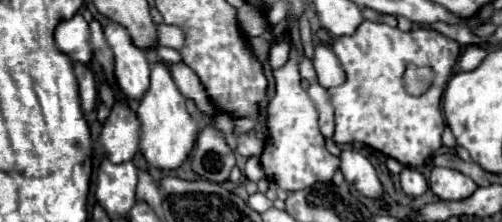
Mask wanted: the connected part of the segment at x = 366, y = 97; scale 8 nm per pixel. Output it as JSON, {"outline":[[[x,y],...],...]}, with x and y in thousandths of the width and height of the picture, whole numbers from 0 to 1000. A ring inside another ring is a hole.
{"outline":[[[727,90],[703,162],[679,162],[663,189],[663,234],[671,243],[675,279],[687,315],[687,369],[655,405],[659,468],[667,486],[667,604],[663,631],[671,649],[703,649],[723,640],[759,694],[795,721],[803,748],[835,748],[847,739],[859,694],[878,667],[878,604],[886,577],[882,514],[878,514],[878,432],[886,378],[894,369],[910,270],[918,252],[918,207],[882,162],[863,126],[831,126],[819,144],[799,144],[795,126],[779,126],[771,108],[751,108]],[[815,288],[831,297],[859,297],[867,315],[867,360],[859,396],[843,432],[819,432],[803,405],[803,324]]]}

